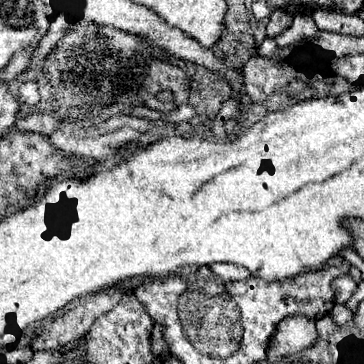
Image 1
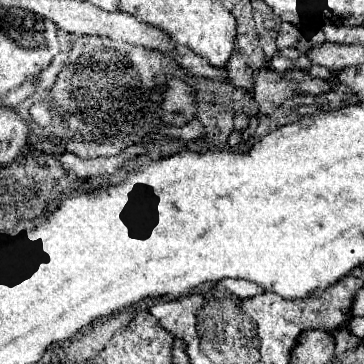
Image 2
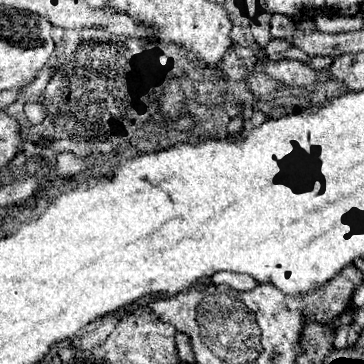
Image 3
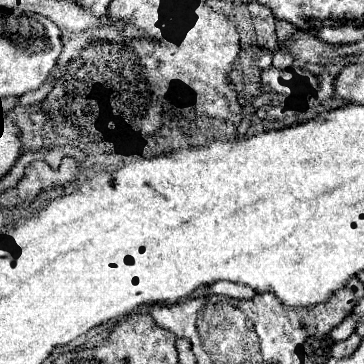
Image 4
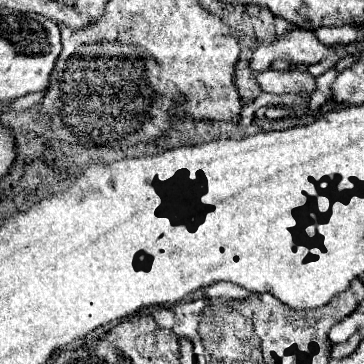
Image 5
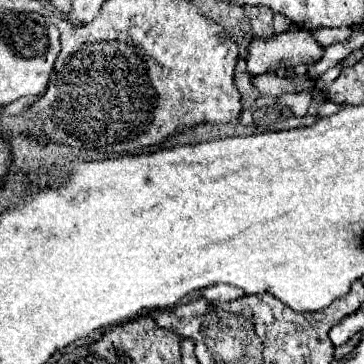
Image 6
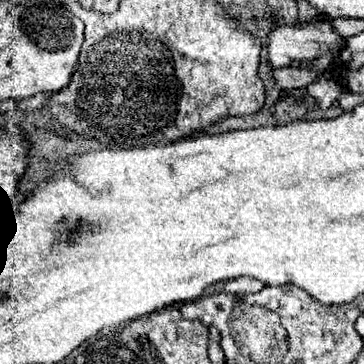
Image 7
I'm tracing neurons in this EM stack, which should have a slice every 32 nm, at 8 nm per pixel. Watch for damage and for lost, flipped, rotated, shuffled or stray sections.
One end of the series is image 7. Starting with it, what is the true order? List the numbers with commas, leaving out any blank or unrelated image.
7, 6, 5, 4, 3, 2, 1

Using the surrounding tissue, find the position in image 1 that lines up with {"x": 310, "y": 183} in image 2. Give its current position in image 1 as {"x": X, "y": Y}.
{"x": 296, "y": 171}

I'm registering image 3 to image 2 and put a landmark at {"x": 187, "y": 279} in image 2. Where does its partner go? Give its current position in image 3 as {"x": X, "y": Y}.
{"x": 186, "y": 272}

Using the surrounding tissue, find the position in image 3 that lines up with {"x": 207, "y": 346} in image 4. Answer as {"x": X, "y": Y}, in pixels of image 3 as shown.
{"x": 208, "y": 339}

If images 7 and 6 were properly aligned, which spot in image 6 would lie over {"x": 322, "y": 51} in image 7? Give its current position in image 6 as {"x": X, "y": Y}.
{"x": 298, "y": 61}

